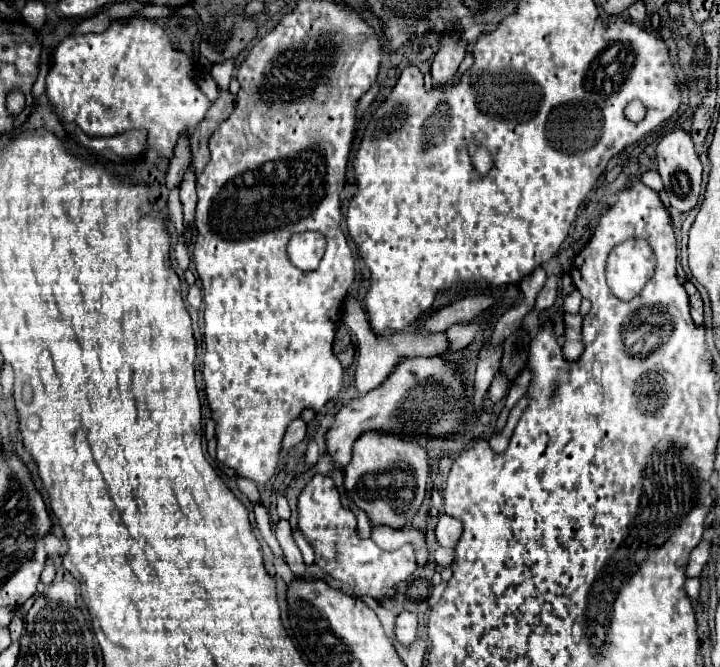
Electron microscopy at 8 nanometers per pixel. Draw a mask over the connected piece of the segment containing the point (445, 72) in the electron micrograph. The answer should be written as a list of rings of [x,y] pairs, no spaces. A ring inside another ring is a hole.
[[[459,33],[443,37],[441,47],[439,47],[437,55],[433,57],[433,65],[431,65],[433,81],[437,85],[449,83],[455,77],[463,57],[465,57],[465,45],[459,41]]]

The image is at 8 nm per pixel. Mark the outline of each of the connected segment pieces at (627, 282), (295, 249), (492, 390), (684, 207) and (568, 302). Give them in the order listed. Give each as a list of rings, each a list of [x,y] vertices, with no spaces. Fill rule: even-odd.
[[[625,241],[609,254],[606,280],[611,291],[619,299],[633,299],[649,281],[655,269],[655,257],[651,247],[641,241]]]
[[[301,233],[301,235],[293,235],[289,241],[289,259],[295,267],[303,269],[303,271],[313,271],[325,251],[325,237],[321,237],[321,233]]]
[[[495,375],[493,383],[491,383],[491,387],[489,387],[489,397],[491,397],[491,401],[497,403],[497,401],[505,395],[505,391],[507,391],[507,379],[501,377],[501,375]]]
[[[683,127],[673,129],[671,133],[667,133],[661,143],[657,145],[657,169],[659,175],[665,183],[665,189],[669,191],[669,199],[671,199],[671,207],[675,207],[677,211],[689,211],[697,205],[699,201],[699,191],[701,191],[701,173],[703,173],[703,165],[699,155],[695,153],[695,145],[693,139],[689,135],[689,131],[685,131]]]
[[[577,291],[569,293],[563,301],[563,309],[565,313],[579,313],[579,303],[581,303],[581,295]]]

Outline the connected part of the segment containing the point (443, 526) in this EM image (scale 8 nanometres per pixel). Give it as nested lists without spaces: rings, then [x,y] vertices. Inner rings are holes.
[[[441,515],[435,527],[435,541],[441,547],[453,547],[461,537],[461,523],[455,517]]]

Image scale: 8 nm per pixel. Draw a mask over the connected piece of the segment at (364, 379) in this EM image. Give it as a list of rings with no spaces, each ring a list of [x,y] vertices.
[[[347,299],[345,301],[345,311],[343,311],[343,323],[351,333],[357,337],[357,371],[355,371],[355,389],[359,393],[369,393],[381,381],[393,371],[393,365],[401,357],[439,357],[449,353],[449,341],[445,333],[395,333],[395,335],[375,335],[367,323],[367,317],[363,313],[363,307],[359,305],[357,299]]]

